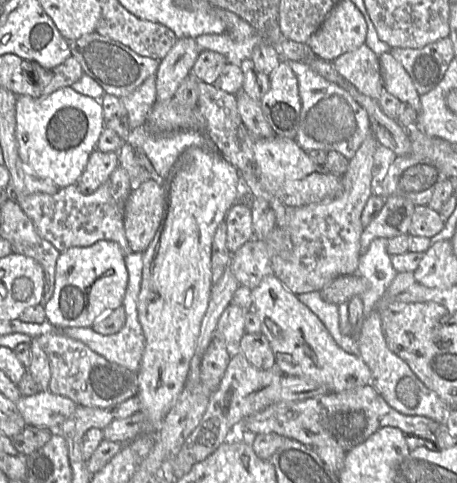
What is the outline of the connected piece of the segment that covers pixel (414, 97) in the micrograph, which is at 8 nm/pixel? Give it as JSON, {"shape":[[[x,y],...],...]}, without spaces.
{"shape":[[[390,52],[379,56],[379,66],[383,89],[401,102],[409,104],[419,114],[421,111],[420,95],[403,66]]]}

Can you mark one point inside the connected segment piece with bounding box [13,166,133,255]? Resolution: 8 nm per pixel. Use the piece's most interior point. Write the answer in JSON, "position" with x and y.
{"position":[68,218]}

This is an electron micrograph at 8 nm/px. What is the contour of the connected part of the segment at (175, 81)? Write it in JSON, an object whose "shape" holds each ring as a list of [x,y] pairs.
{"shape":[[[180,38],[164,59],[156,72],[157,101],[174,97],[179,85],[188,77],[200,55],[195,38]]]}

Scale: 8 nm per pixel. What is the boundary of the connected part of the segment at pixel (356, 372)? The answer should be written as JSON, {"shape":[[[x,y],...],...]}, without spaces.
{"shape":[[[272,272],[265,275],[252,289],[252,310],[261,323],[261,333],[268,339],[275,355],[276,366],[285,376],[310,379],[325,386],[329,393],[341,393],[352,388],[371,384],[372,373],[360,355],[353,355],[340,348],[322,321],[297,297],[285,288],[280,279]]]}

